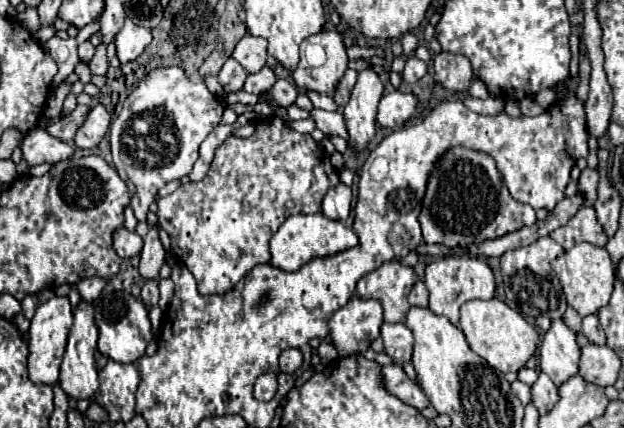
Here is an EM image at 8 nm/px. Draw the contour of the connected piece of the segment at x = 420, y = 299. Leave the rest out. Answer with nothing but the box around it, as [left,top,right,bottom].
[409,282,429,308]

